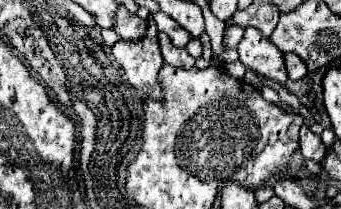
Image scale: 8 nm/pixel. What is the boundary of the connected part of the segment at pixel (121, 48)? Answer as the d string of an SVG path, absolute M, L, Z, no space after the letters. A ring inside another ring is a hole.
M151 16L147 18L147 36L143 36L143 40L137 42L115 42L113 56L125 70L127 80L131 80L134 88L145 90L145 95L151 100L163 100L163 92L157 82L157 72L161 70L164 61L157 42L157 28ZM149 66L151 72L147 70Z

